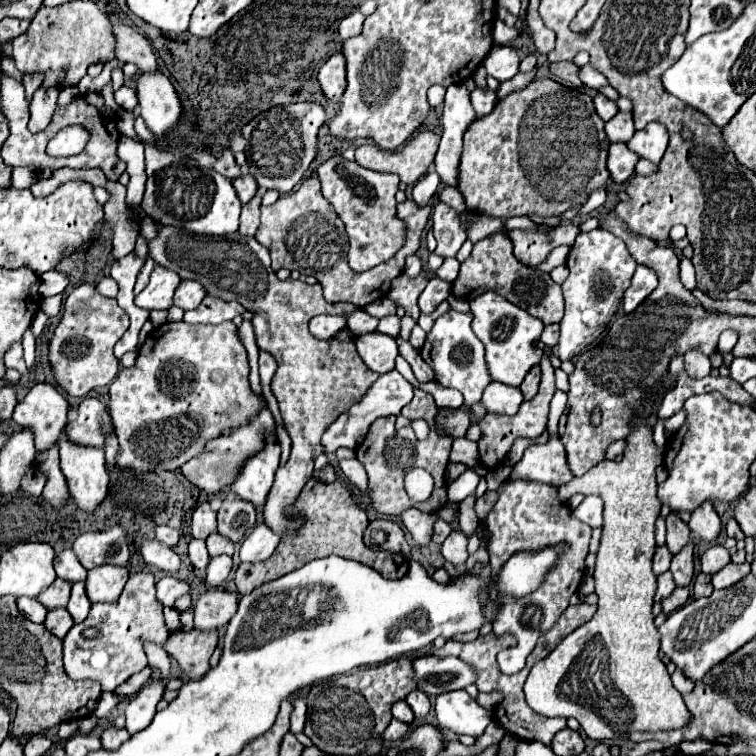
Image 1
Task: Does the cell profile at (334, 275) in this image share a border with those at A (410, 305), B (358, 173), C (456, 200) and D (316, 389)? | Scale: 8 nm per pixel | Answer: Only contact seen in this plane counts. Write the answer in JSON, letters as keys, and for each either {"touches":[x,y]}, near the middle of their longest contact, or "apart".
{"A":{"touches":[391,283]},"B":{"touches":[347,234]},"C":{"touches":[441,190]},"D":{"touches":[335,302]}}

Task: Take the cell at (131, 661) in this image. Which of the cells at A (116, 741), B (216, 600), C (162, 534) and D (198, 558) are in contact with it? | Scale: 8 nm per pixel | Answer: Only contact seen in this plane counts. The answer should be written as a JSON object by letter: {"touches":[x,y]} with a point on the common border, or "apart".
{"A":"apart","B":"apart","C":"apart","D":"apart"}

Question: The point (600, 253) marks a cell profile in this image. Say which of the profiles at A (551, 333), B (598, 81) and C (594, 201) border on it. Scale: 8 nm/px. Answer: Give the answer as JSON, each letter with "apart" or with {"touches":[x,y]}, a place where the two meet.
{"A":{"touches":[558,335]},"B":"apart","C":"apart"}

